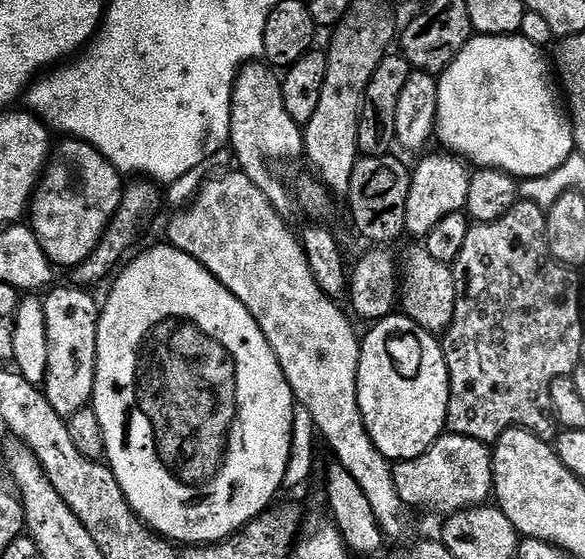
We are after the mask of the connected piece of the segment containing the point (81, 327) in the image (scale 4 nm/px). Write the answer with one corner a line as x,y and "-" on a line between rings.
82,287
58,288
51,288
42,303
48,327
48,371
44,392
54,410
69,419
74,413
87,408
94,395
100,301
90,294
93,292

